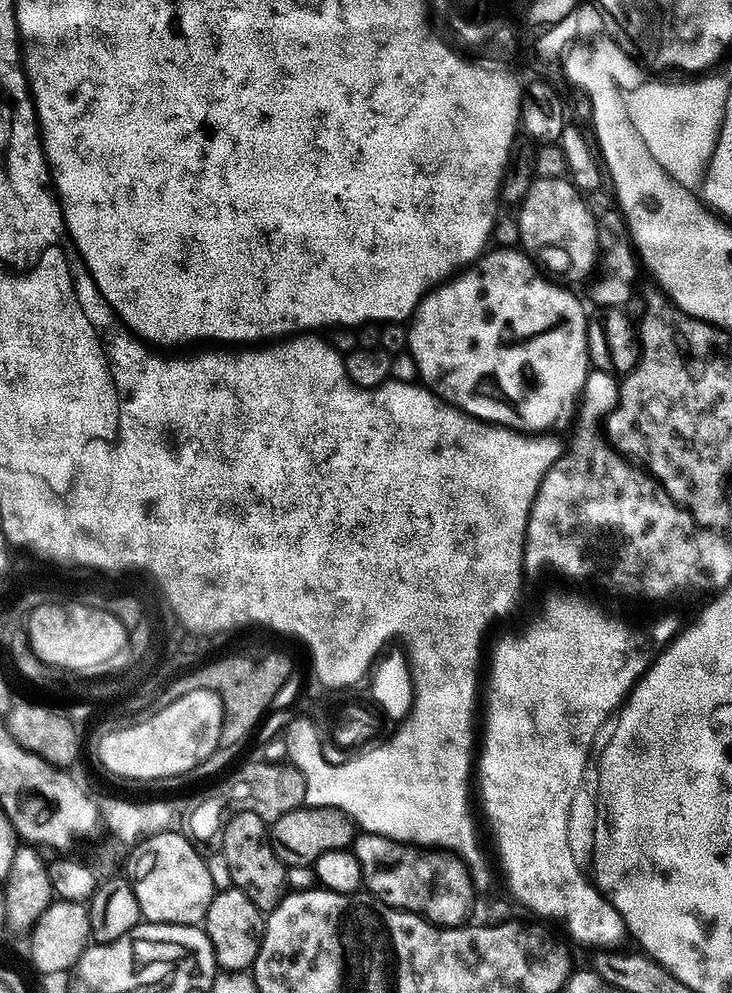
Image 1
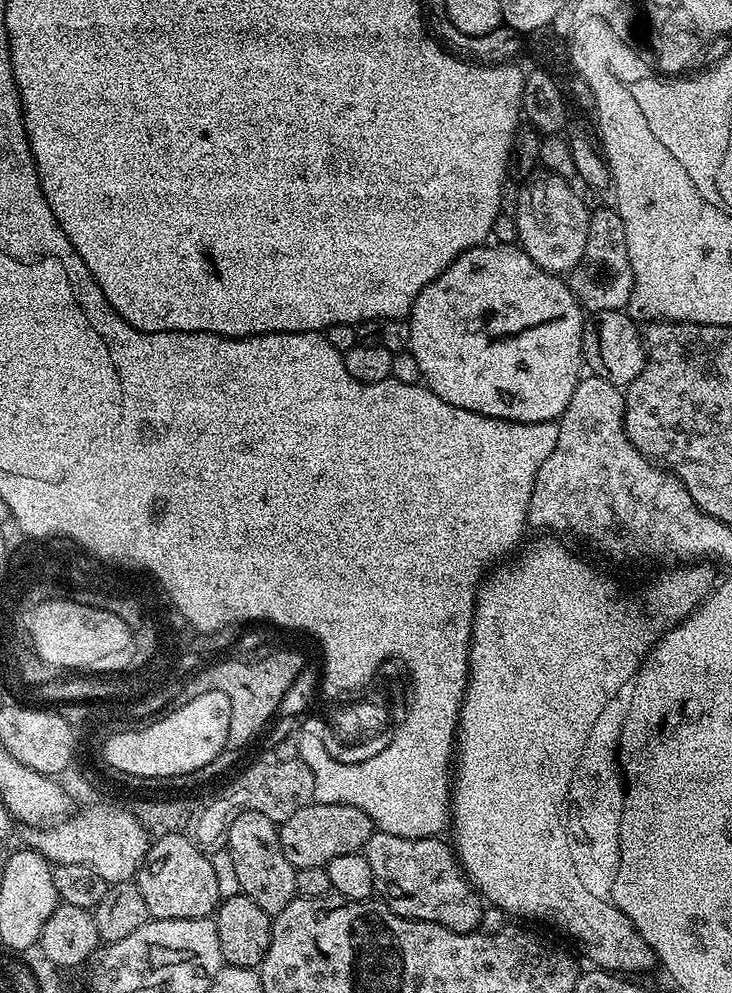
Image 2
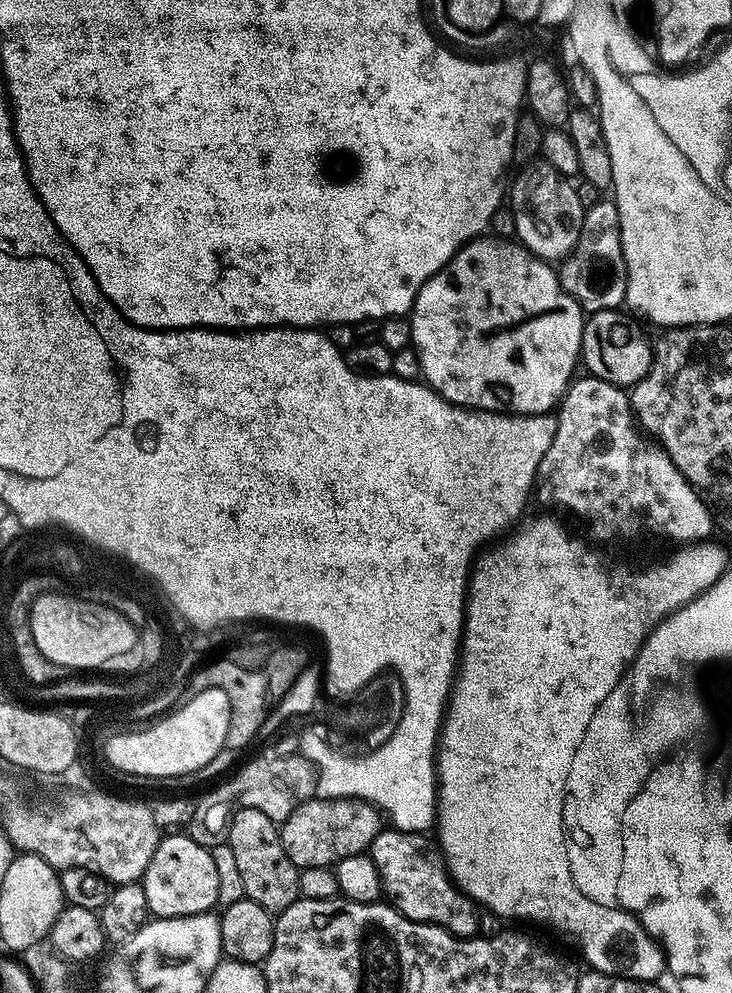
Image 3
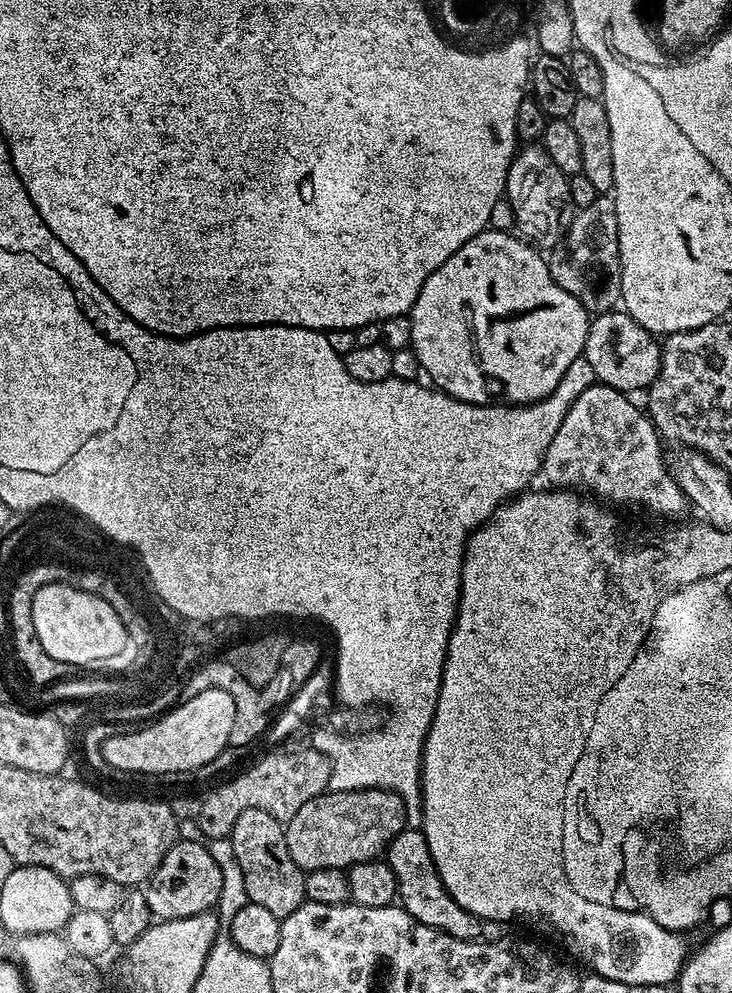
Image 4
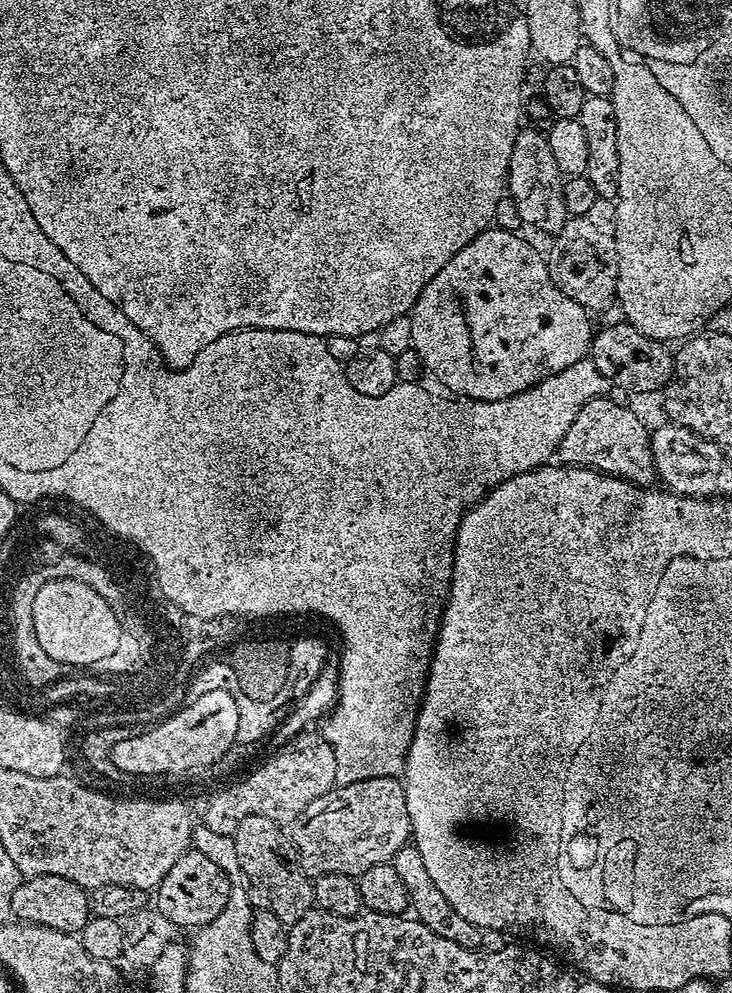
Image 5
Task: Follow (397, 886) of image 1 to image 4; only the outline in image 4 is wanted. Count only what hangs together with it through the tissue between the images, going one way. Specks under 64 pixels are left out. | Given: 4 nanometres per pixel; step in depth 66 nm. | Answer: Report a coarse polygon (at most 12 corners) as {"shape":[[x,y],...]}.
{"shape":[[419,827],[390,841],[386,863],[404,911],[459,940],[481,920],[446,890]]}

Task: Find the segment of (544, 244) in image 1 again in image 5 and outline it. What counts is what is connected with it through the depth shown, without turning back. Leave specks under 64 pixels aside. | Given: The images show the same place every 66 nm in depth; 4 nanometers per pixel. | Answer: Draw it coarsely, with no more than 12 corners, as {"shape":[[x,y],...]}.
{"shape":[[521,127],[507,195],[521,225],[555,234],[569,219],[543,131]]}

